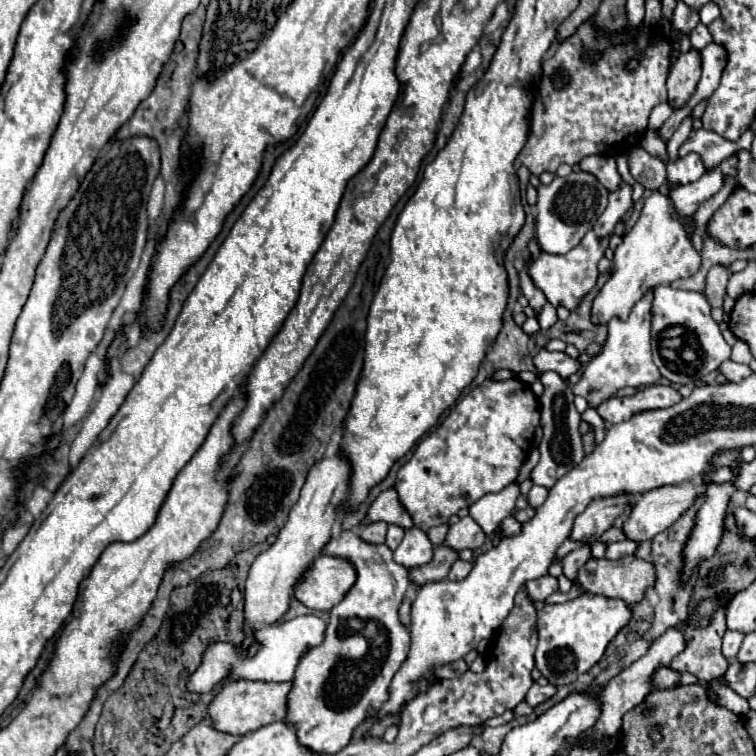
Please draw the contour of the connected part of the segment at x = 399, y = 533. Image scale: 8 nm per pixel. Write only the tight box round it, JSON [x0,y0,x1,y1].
[386,525,404,551]

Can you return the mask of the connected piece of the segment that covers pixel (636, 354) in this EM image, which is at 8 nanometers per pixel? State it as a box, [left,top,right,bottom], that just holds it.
[572,291,661,407]

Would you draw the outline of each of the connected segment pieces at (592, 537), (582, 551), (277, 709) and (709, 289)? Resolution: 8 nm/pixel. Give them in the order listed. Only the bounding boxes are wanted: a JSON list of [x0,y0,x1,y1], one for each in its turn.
[[570,497,628,545],[562,545,592,581],[208,681,290,735],[706,265,730,307]]

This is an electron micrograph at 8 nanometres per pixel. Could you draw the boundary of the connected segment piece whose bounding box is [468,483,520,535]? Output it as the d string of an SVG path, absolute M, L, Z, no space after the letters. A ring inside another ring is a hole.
M512 483L498 493L488 493L480 497L476 503L470 505L468 515L482 527L484 533L490 535L508 515L512 515L512 511L516 509L514 503L518 495L520 495L518 483Z

